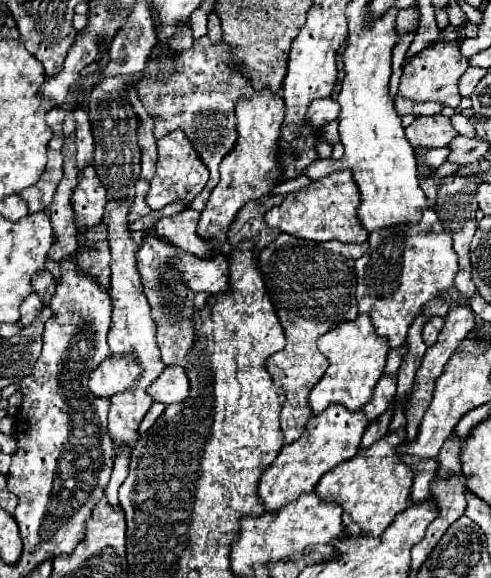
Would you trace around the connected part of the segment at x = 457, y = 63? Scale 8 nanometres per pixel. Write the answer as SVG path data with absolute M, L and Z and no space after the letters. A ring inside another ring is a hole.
M434 43L422 49L410 63L404 65L404 73L400 79L400 93L412 101L438 101L446 107L458 107L462 95L458 93L458 79L468 69L468 59L460 55L458 43Z

